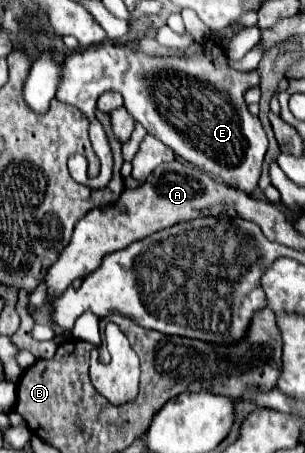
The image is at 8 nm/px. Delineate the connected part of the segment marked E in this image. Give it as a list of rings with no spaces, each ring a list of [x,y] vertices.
[[[207,40],[207,46],[199,54],[193,56],[171,56],[171,58],[153,58],[145,56],[143,52],[135,50],[133,42],[107,42],[107,46],[91,46],[79,52],[73,52],[63,62],[63,80],[57,92],[57,100],[63,100],[71,106],[77,106],[81,112],[85,112],[91,120],[89,136],[93,144],[93,152],[101,162],[101,170],[97,176],[89,176],[89,162],[85,156],[75,154],[69,160],[69,172],[79,184],[87,184],[91,188],[103,188],[107,180],[111,180],[113,174],[113,155],[110,144],[101,123],[95,118],[97,98],[103,92],[119,92],[125,100],[127,110],[133,114],[133,118],[147,130],[147,134],[157,136],[163,144],[167,144],[177,156],[183,160],[199,166],[201,170],[209,172],[209,168],[217,168],[217,178],[241,188],[243,192],[251,194],[257,188],[263,156],[267,152],[267,136],[263,132],[263,126],[257,116],[253,116],[247,110],[245,104],[245,92],[249,88],[259,86],[259,72],[239,72],[229,66],[229,58],[223,46],[217,46],[215,40]]]

